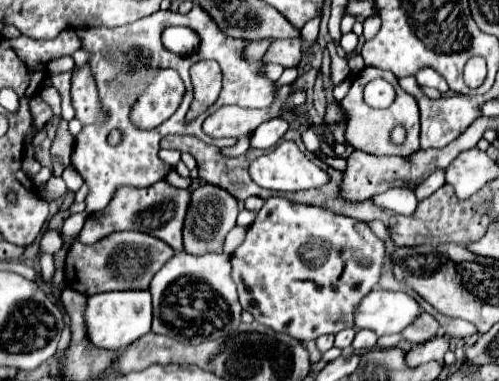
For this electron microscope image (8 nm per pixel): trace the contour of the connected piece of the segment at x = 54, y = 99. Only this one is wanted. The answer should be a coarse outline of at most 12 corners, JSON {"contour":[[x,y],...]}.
{"contour":[[53,86],[41,90],[41,98],[61,116],[61,96]]}

